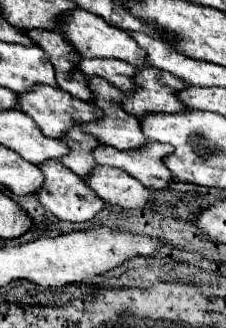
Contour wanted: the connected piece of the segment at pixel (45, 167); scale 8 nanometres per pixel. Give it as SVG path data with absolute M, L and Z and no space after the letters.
M47 160L43 164L39 164L39 170L43 172L43 186L39 188L39 192L35 192L39 204L55 214L59 220L67 220L67 222L87 222L91 220L103 206L105 202L91 190L85 186L85 182L73 174L69 168L65 168L59 160Z

